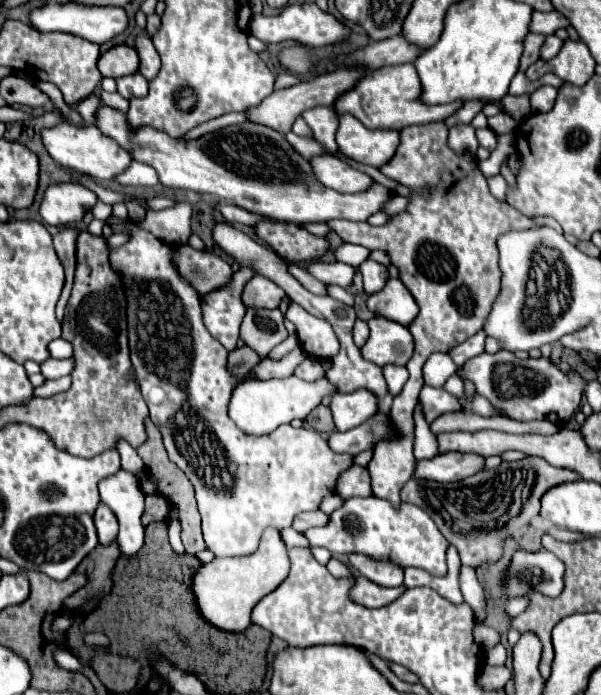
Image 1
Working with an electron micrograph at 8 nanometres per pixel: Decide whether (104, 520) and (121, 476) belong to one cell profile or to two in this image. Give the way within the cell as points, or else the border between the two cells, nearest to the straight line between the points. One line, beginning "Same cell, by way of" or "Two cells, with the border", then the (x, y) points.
Two cells, with the border (101, 502), (104, 505), (107, 505), (113, 511), (113, 514), (116, 516), (116, 519), (118, 520), (119, 530), (117, 542)

